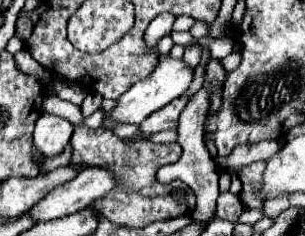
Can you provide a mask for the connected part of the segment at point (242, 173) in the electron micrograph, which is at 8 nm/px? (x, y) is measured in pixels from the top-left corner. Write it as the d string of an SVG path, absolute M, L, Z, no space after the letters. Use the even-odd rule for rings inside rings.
M266 160L252 162L240 170L236 170L236 180L232 180L230 192L244 204L244 208L262 208L264 198L262 198L262 174L266 168Z

